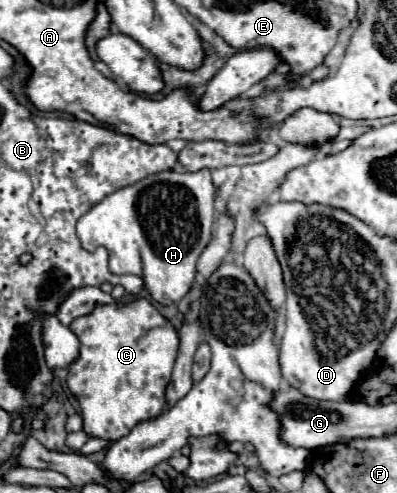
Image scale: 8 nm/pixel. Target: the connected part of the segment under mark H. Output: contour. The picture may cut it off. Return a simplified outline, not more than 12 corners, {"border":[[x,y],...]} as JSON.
{"border":[[211,171],[145,177],[79,221],[161,305],[211,241]]}

